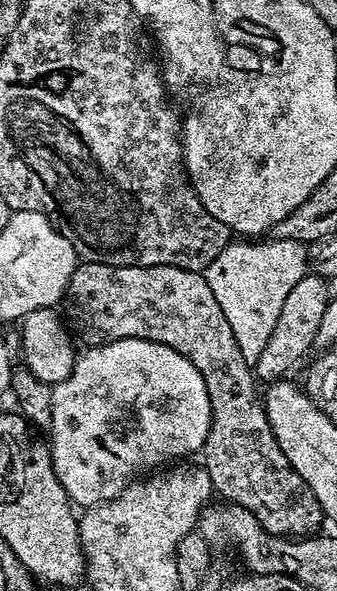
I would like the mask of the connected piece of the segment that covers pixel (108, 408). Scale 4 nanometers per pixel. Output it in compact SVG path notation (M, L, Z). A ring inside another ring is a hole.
M126 338L115 340L109 344L97 344L83 349L76 358L76 364L70 370L70 374L64 381L55 385L52 389L52 426L50 429L50 451L52 453L52 465L58 482L66 490L68 499L76 506L91 506L101 504L107 500L113 500L119 496L121 490L128 487L133 480L151 473L161 467L160 460L172 462L175 456L188 456L191 452L199 453L206 442L206 434L210 430L212 421L212 407L210 406L210 394L206 394L206 382L202 374L198 374L189 360L182 358L178 350L170 350L170 346L162 346L158 342L139 340L138 338Z

